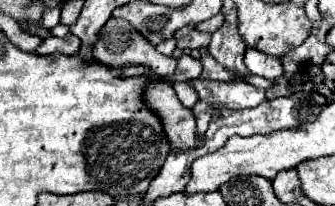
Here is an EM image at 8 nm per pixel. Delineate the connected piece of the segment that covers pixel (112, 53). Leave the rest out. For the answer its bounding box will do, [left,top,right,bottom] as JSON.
[94,17,176,79]

